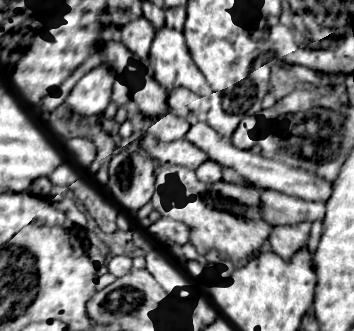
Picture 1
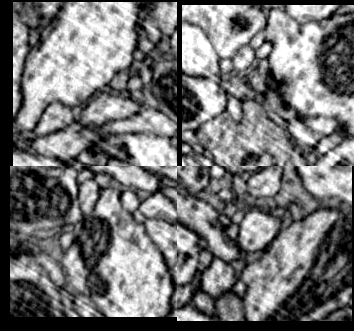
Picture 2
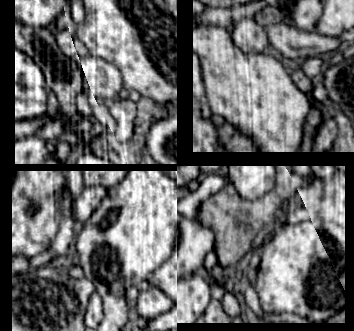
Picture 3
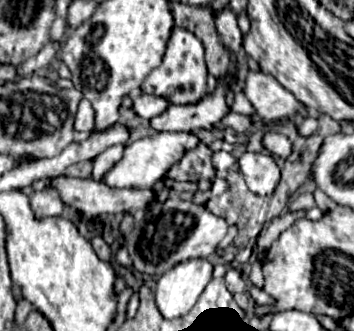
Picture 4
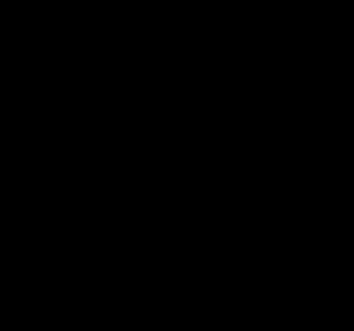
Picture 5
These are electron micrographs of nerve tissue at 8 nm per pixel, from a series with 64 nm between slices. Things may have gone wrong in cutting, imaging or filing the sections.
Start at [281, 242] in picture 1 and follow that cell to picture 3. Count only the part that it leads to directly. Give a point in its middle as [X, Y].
[250, 38]

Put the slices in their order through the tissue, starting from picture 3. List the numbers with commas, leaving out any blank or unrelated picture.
3, 4, 2, 1

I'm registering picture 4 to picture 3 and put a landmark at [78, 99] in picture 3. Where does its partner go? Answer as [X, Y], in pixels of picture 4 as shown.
[239, 93]

